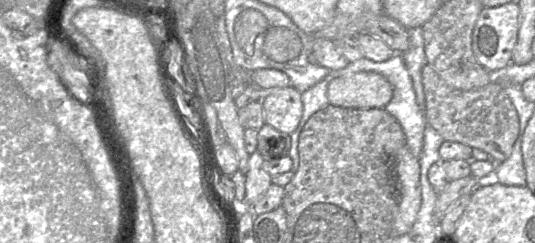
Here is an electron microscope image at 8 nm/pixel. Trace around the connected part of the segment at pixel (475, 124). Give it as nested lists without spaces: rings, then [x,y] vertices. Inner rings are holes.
[[[427,63],[422,68],[422,84],[427,125],[435,129],[444,141],[480,149],[493,157],[496,163],[501,163],[510,157],[519,133],[519,118],[515,107],[503,90],[503,85],[490,82],[469,91],[454,89],[447,85]]]

